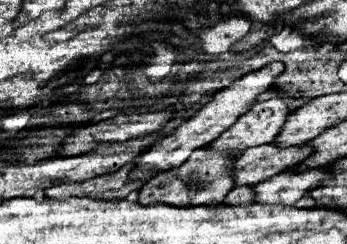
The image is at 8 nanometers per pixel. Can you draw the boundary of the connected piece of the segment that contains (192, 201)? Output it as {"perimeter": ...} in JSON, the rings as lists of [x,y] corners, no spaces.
{"perimeter":[[[203,147],[203,149],[195,151],[191,155],[191,159],[187,159],[181,167],[159,173],[151,181],[147,181],[139,189],[139,203],[143,203],[143,205],[167,203],[167,205],[175,205],[175,207],[221,205],[225,195],[233,189],[231,187],[231,175],[227,175],[227,171],[231,171],[231,163],[233,163],[233,159],[229,155],[219,153],[219,151],[211,151],[209,147]]]}

